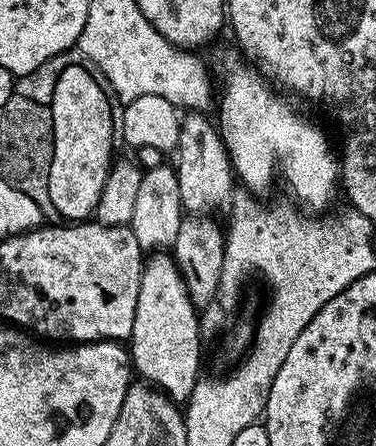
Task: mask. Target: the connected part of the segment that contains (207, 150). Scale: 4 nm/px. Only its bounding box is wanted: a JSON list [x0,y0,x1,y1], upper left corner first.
[176,111,236,215]

